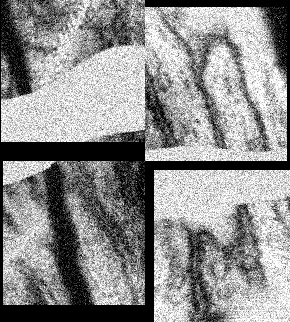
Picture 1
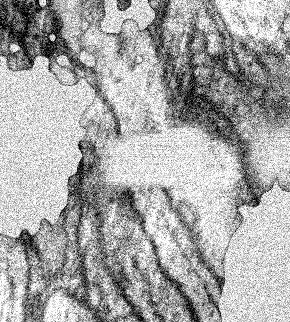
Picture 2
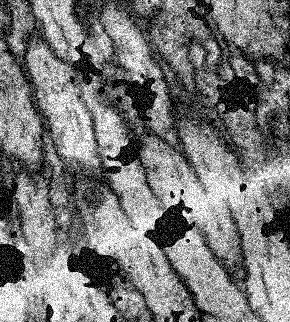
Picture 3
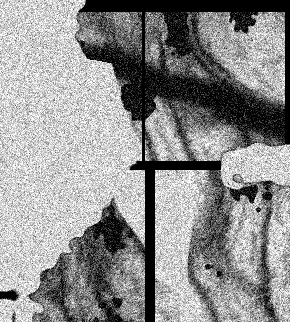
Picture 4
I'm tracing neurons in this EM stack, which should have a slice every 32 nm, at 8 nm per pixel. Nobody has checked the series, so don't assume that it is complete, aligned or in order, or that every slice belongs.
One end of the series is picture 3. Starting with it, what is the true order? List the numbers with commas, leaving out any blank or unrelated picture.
3, 2, 4, 1

